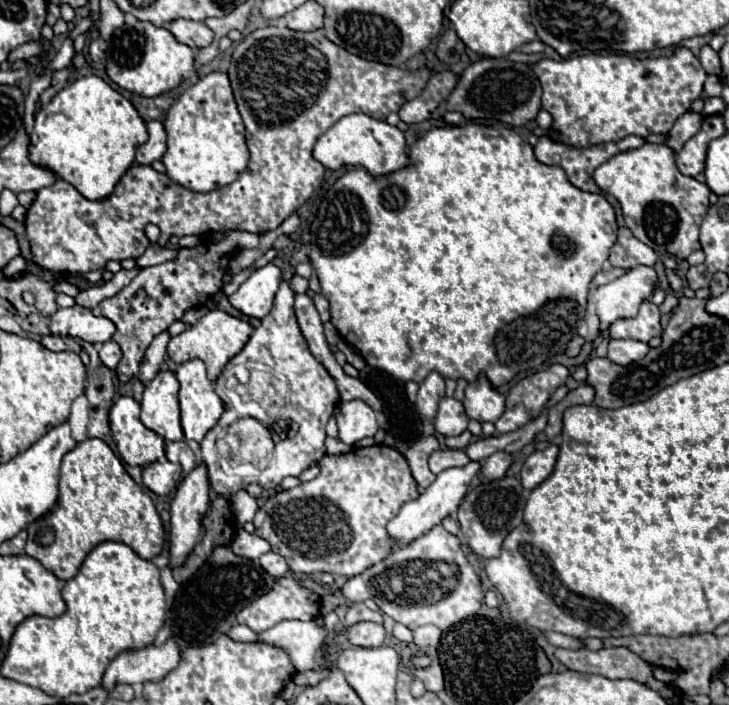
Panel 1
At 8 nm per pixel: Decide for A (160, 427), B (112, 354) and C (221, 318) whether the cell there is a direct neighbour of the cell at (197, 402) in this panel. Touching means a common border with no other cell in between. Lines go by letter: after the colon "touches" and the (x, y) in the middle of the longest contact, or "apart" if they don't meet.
A: touches (179, 385)
B: apart
C: touches (204, 365)

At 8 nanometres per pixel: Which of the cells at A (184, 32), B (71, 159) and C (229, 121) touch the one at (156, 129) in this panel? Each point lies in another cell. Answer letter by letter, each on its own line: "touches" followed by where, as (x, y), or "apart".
A: apart
B: touches (143, 143)
C: touches (165, 139)

